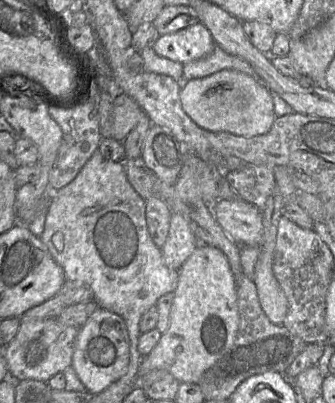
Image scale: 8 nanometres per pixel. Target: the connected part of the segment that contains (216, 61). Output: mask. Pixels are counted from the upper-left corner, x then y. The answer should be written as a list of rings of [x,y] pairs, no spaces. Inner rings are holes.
[[[215,46],[209,55],[183,64],[181,82],[203,78],[223,69],[234,69],[253,77],[257,81],[262,81],[247,61],[225,52],[219,46]]]

